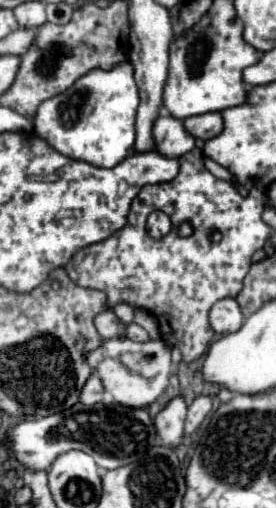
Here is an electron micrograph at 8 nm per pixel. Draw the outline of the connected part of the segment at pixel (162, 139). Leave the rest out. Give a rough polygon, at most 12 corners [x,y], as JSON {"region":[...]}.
{"region":[[162,116],[154,124],[156,150],[170,158],[190,152],[194,136],[184,120]]}

